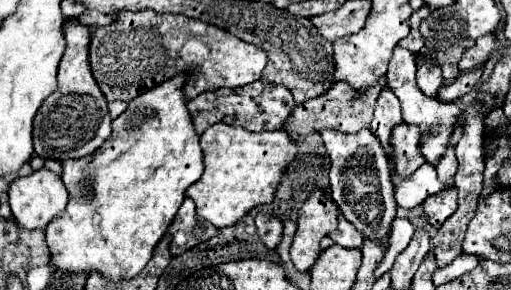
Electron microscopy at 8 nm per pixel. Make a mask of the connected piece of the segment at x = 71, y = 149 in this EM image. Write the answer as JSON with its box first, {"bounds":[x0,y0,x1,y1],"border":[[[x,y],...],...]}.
{"bounds":[33,22,111,160],"border":[[[69,22],[63,30],[63,36],[67,40],[67,48],[59,62],[59,72],[57,72],[59,88],[49,98],[45,98],[33,120],[35,154],[41,158],[55,158],[55,160],[81,158],[85,154],[91,154],[111,134],[111,116],[107,112],[107,100],[99,90],[97,82],[93,80],[87,60],[87,48],[91,38],[89,28]]]}

